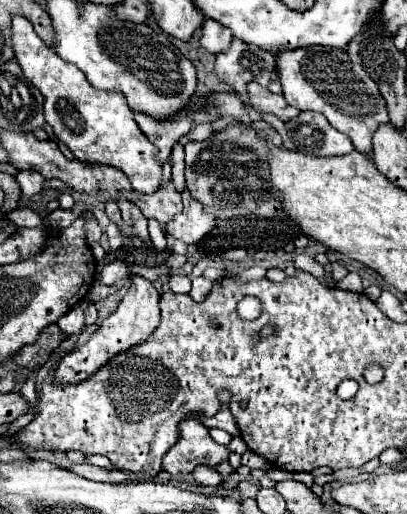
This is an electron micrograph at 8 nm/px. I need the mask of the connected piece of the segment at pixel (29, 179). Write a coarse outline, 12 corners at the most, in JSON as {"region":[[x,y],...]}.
{"region":[[23,170],[17,174],[23,196],[27,200],[18,207],[27,207],[29,198],[43,188],[45,178],[39,172]]}

